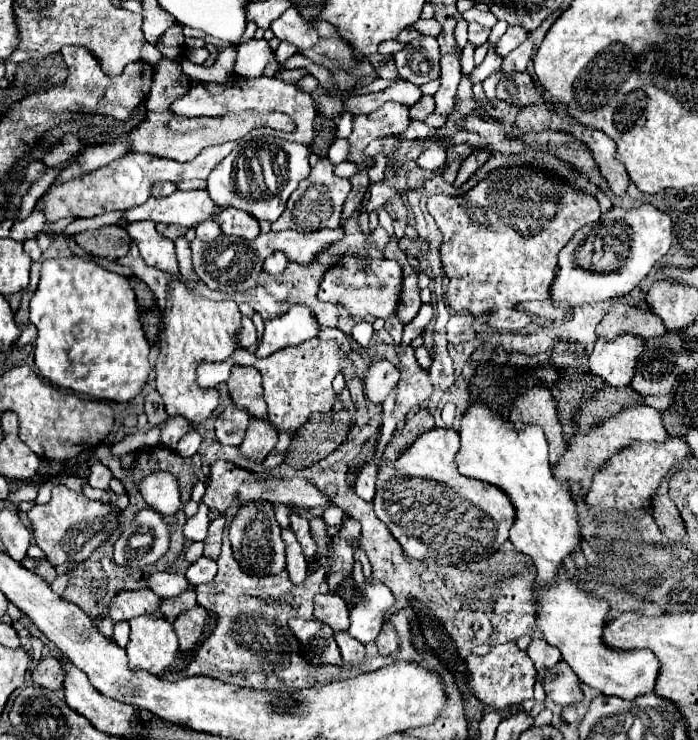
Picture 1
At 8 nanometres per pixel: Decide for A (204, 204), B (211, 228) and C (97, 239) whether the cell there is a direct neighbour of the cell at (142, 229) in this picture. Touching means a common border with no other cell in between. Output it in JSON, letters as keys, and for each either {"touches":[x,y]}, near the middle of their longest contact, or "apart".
{"A":{"touches":[142,219]},"B":"apart","C":{"touches":[126,232]}}

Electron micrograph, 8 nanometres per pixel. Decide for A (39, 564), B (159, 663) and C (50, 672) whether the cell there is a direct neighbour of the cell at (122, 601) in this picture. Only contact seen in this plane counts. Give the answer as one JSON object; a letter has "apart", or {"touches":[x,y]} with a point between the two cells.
{"A":"apart","B":{"touches":[141,615]},"C":"apart"}

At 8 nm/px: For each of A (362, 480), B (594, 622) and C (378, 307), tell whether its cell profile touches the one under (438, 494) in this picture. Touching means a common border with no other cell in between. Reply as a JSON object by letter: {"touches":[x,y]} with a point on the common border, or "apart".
{"A":{"touches":[375,480]},"B":{"touches":[485,481]},"C":"apart"}

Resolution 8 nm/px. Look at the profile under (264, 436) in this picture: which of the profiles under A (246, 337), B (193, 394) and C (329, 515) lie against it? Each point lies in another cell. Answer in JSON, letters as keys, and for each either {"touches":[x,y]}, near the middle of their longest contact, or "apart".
{"A":"apart","B":"apart","C":"apart"}

